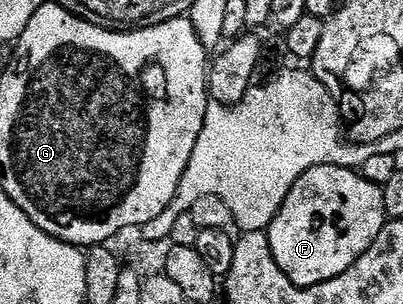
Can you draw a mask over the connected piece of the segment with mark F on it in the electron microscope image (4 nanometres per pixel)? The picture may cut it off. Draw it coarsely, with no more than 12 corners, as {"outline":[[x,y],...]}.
{"outline":[[351,167],[295,181],[267,228],[297,287],[351,269],[386,222]]}

